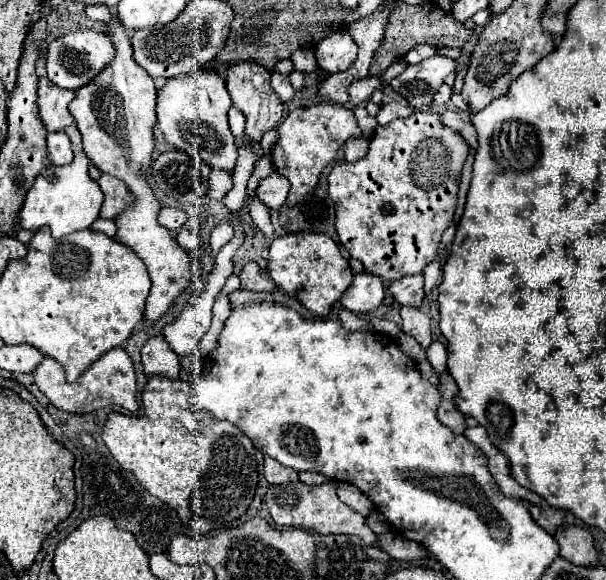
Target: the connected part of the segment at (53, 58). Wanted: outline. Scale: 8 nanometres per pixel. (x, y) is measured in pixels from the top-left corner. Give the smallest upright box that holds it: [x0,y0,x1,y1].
[46,30,114,90]

